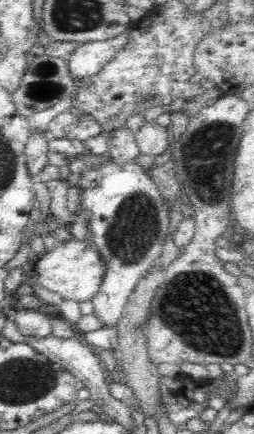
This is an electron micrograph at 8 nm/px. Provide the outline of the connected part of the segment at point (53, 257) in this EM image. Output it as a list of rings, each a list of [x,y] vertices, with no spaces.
[[[71,239],[56,242],[51,250],[46,250],[40,258],[34,258],[32,269],[37,273],[39,284],[50,292],[58,293],[63,300],[83,303],[95,297],[103,281],[105,267],[105,260],[101,258],[101,252],[91,239],[85,241]]]

